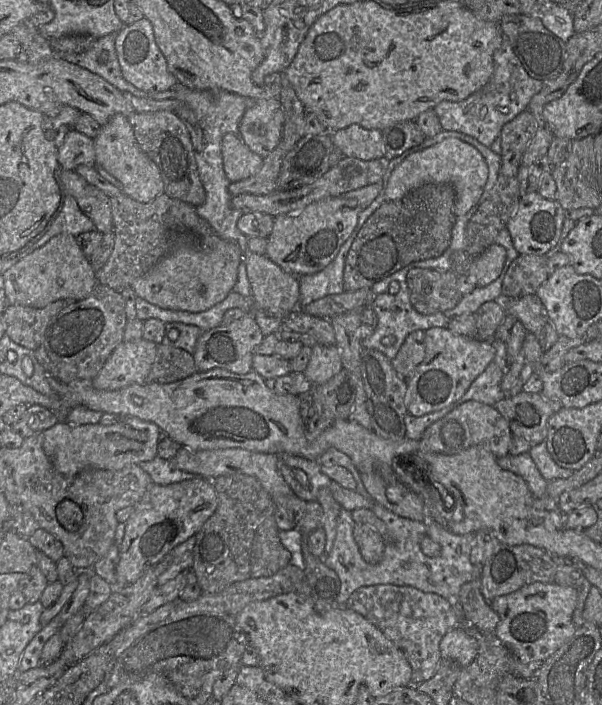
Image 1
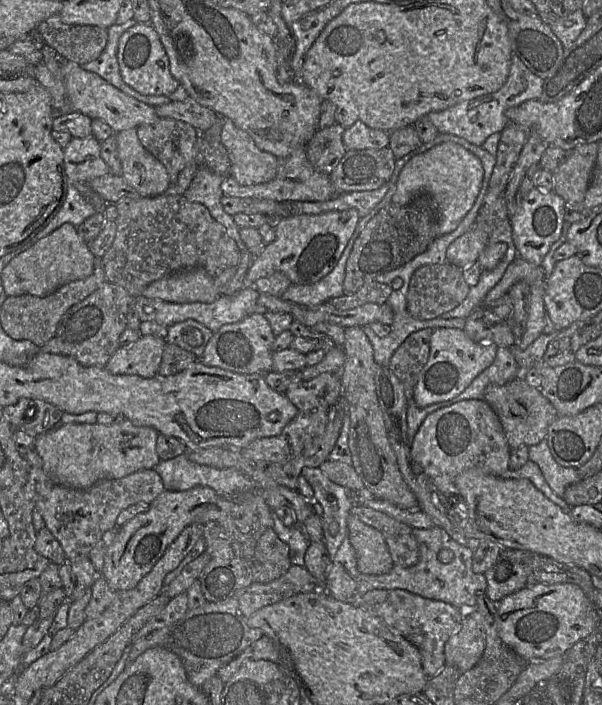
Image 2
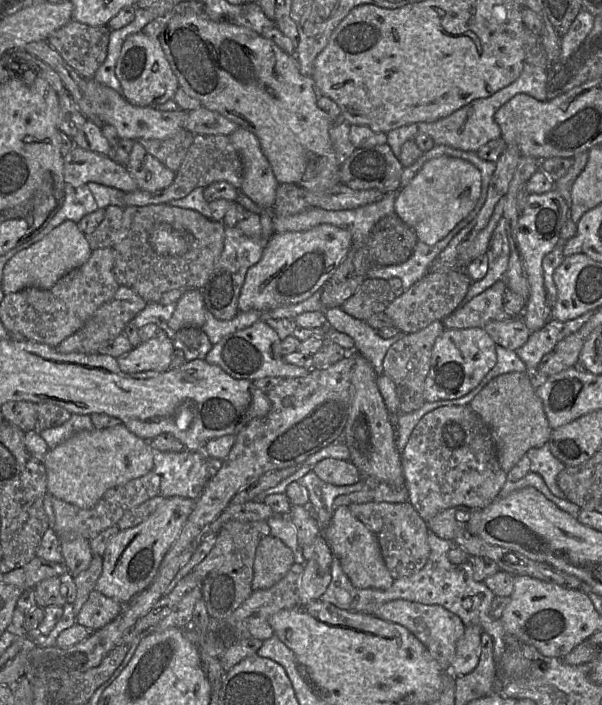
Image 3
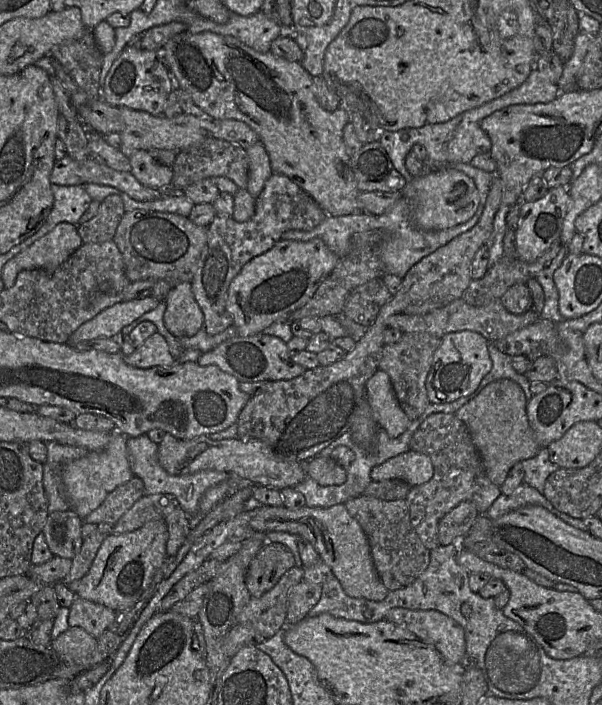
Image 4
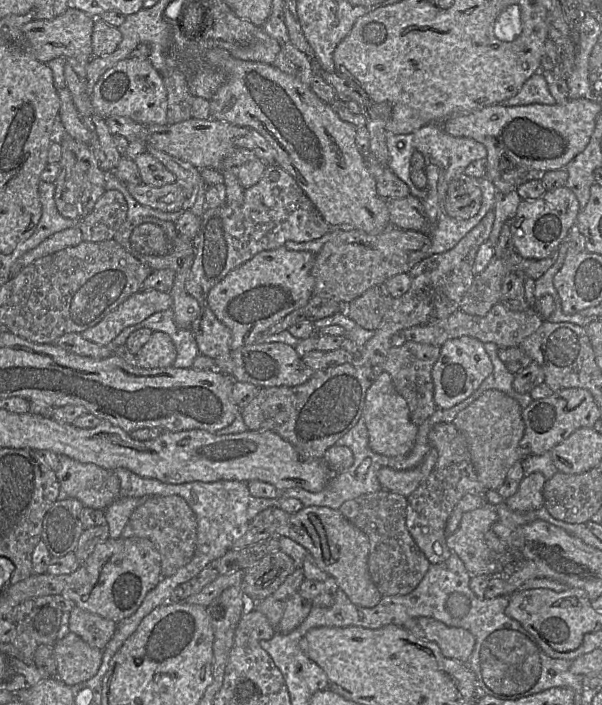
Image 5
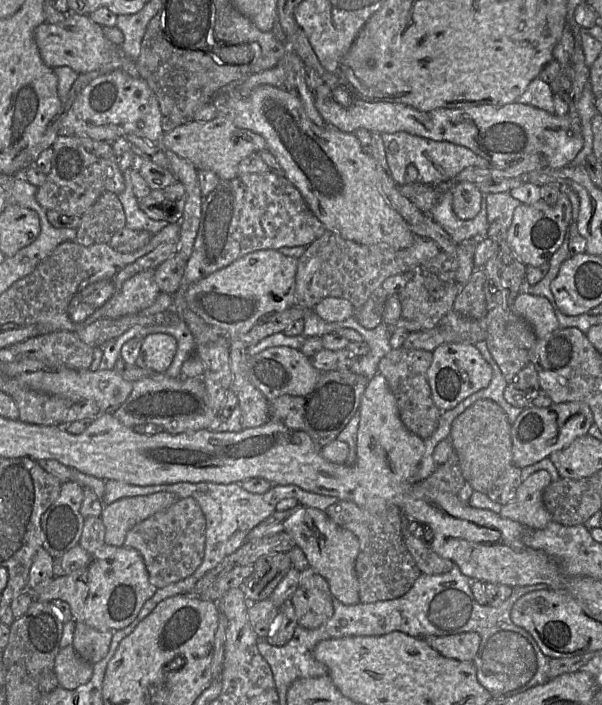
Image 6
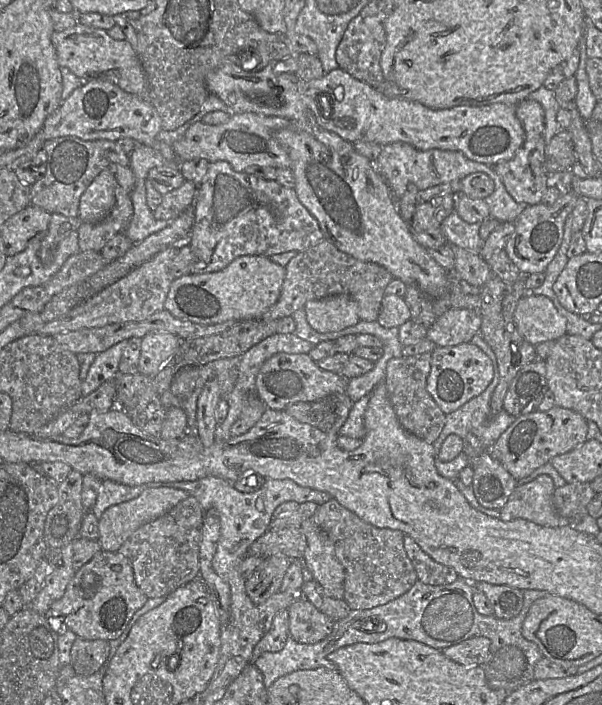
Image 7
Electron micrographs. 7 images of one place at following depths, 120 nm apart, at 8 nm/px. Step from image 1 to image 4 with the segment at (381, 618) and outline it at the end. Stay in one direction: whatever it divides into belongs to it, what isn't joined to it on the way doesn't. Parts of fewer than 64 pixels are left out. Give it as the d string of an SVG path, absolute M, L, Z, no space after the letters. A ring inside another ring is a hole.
M396 607L387 612L384 620L407 629L423 642L434 646L448 665L463 667L466 662L464 629L441 612Z

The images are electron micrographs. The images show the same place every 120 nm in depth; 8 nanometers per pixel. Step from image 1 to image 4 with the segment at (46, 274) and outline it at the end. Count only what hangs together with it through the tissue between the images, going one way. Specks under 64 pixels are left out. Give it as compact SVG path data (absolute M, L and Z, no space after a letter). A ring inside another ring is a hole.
M68 222L57 224L52 231L4 265L1 277L4 287L12 287L23 270L42 269L52 274L82 244L77 225Z

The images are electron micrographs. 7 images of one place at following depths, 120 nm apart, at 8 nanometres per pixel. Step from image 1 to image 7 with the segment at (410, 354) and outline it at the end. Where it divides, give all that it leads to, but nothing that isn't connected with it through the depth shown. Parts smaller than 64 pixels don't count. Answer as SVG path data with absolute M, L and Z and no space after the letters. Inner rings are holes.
M431 353L391 358L386 366L384 383L388 398L401 426L411 434L432 444L439 436L445 413L441 411L426 389L431 367Z

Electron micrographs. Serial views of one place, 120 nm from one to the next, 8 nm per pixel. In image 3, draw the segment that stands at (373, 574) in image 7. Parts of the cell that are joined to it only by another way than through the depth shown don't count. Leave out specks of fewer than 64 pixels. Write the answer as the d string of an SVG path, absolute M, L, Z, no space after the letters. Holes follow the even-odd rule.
M408 501L353 503L348 508L376 535L385 565L393 579L411 576L424 567L430 555L429 529Z

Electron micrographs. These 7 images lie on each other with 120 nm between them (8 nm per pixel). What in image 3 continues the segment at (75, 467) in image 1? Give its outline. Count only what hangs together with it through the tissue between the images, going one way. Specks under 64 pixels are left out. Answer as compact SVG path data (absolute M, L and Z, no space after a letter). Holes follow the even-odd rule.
M120 423L105 429L83 430L49 449L43 463L47 472L47 492L81 509L91 509L110 488L120 486L153 470L153 448L147 440L130 432Z

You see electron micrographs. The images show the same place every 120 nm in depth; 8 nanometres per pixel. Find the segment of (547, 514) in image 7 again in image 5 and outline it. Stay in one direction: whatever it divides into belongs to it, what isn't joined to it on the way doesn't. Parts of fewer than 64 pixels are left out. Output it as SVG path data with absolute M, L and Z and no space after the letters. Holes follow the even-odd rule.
M541 472L524 476L520 485L510 498L505 499L509 509L527 512L544 506L543 488L547 479Z

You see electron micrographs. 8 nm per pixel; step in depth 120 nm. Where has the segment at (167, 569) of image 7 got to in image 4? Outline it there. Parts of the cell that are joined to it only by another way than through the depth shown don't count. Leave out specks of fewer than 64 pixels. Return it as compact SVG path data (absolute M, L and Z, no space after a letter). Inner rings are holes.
M173 494L143 495L114 525L116 534L134 531L152 520L163 520L168 529L166 554L175 556L190 533L191 516L184 511Z

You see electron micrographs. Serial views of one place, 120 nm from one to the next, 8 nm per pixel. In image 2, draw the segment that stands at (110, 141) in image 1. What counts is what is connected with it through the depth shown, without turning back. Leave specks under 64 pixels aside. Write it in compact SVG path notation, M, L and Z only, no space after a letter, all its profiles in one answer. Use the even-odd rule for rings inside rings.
M135 128L115 134L122 177L141 197L155 197L165 193L170 186L164 165L140 143Z

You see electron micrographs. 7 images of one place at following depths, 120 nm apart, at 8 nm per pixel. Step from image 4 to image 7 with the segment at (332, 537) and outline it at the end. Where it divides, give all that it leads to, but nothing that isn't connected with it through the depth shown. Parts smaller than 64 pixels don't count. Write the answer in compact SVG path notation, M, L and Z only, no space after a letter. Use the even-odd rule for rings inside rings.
M308 518L300 526L306 540L304 561L325 592L336 599L344 599L345 570L339 562L332 541L313 521Z

